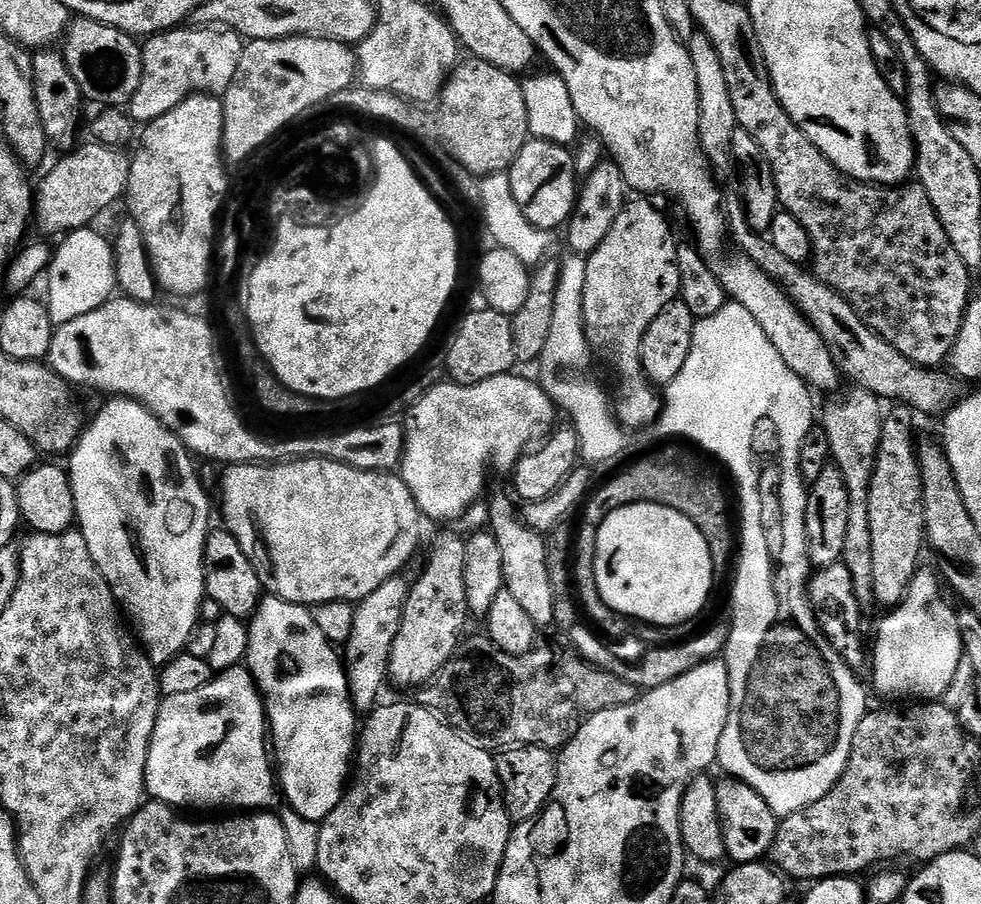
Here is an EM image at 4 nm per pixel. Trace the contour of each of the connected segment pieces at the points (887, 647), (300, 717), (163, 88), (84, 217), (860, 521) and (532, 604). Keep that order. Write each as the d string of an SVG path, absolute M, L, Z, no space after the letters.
M927 566L917 571L904 600L885 615L888 617L881 622L880 629L876 632L876 653L872 656L872 684L882 695L889 696L892 699L889 701L892 702L939 701L950 690L958 674L960 661L964 659L956 608L948 605L941 577L933 569L932 572Z
M268 594L261 599L256 611L252 613L247 621L248 625L248 655L246 657L246 667L256 681L257 688L260 689L260 695L264 701L264 714L268 731L270 733L270 748L274 753L274 764L278 769L278 788L284 791L284 796L288 799L288 804L304 820L324 821L332 813L334 806L344 796L344 789L350 780L350 769L354 764L354 753L358 743L358 713L352 706L352 700L348 697L348 676L344 673L342 656L339 651L328 641L326 634L318 630L318 625L314 623L311 611L303 604L286 602L282 598Z
M181 26L171 32L161 32L159 36L150 36L142 44L142 78L134 98L126 105L126 111L137 125L147 126L162 114L170 114L178 102L197 94L222 94L234 82L234 73L238 62L242 62L242 50L246 41L234 30L223 26Z
M87 143L63 153L61 160L41 178L40 185L35 185L34 224L48 236L59 237L89 227L103 209L115 205L119 196L121 199L128 191L132 165L129 153L105 144Z
M853 387L852 393L845 400L832 400L824 408L824 420L822 426L826 430L826 438L830 438L831 463L842 470L842 478L846 480L846 490L850 494L850 523L846 526L846 546L844 547L844 559L842 563L846 570L850 570L850 578L854 586L856 602L861 609L868 610L876 604L872 591L874 590L874 562L872 560L870 543L870 478L874 474L874 462L878 454L878 442L882 438L882 426L884 425L885 409L882 410L881 401L872 392L864 388Z
M496 496L488 504L488 516L493 524L491 527L498 542L498 550L502 550L504 586L524 607L537 629L544 630L544 627L552 624L554 618L554 590L550 587L550 570L546 566L548 545L541 533L528 528L523 519L517 518L518 508L512 505L513 497L509 496Z

